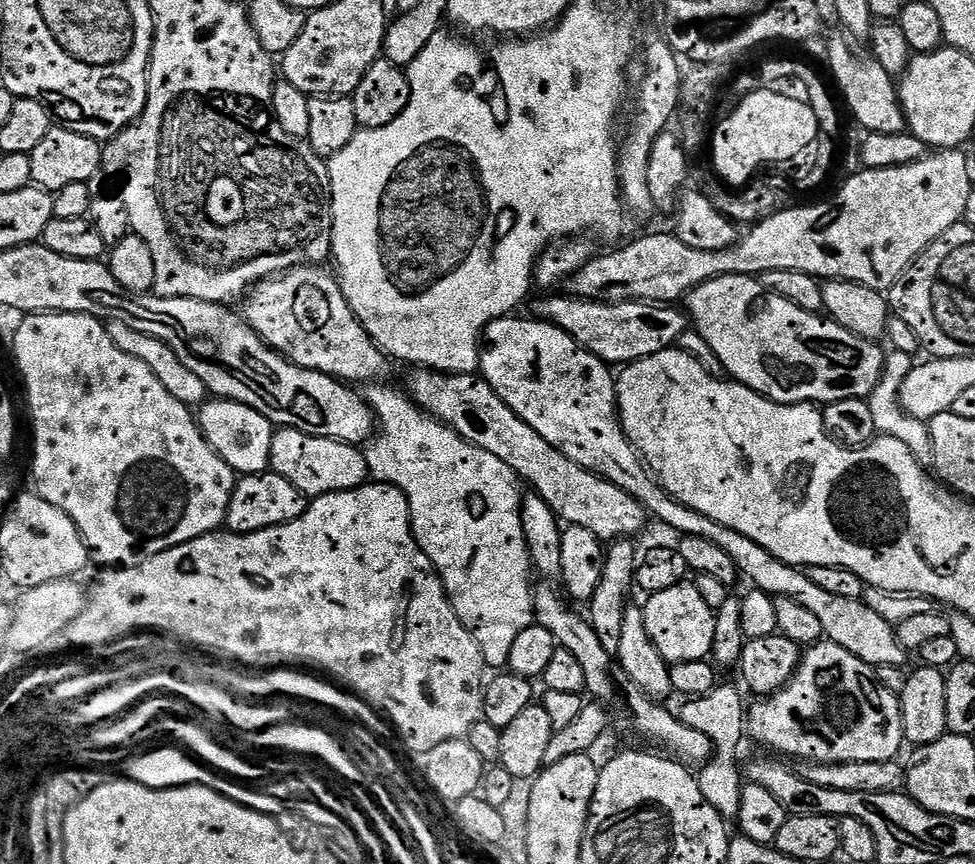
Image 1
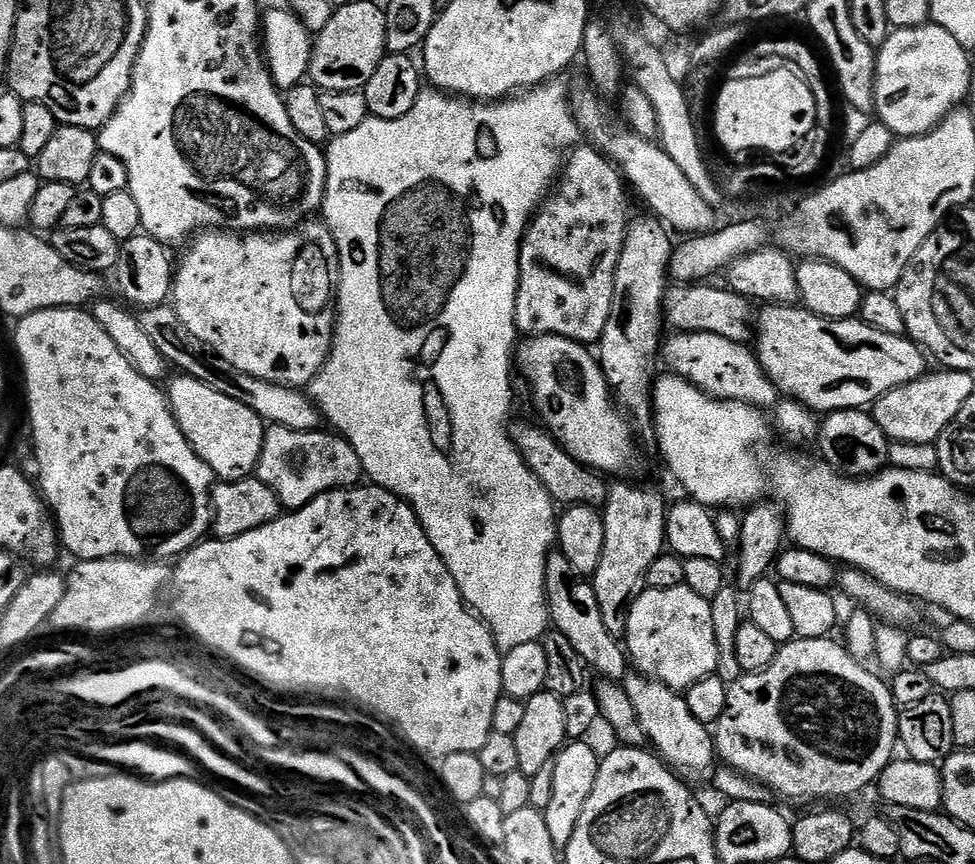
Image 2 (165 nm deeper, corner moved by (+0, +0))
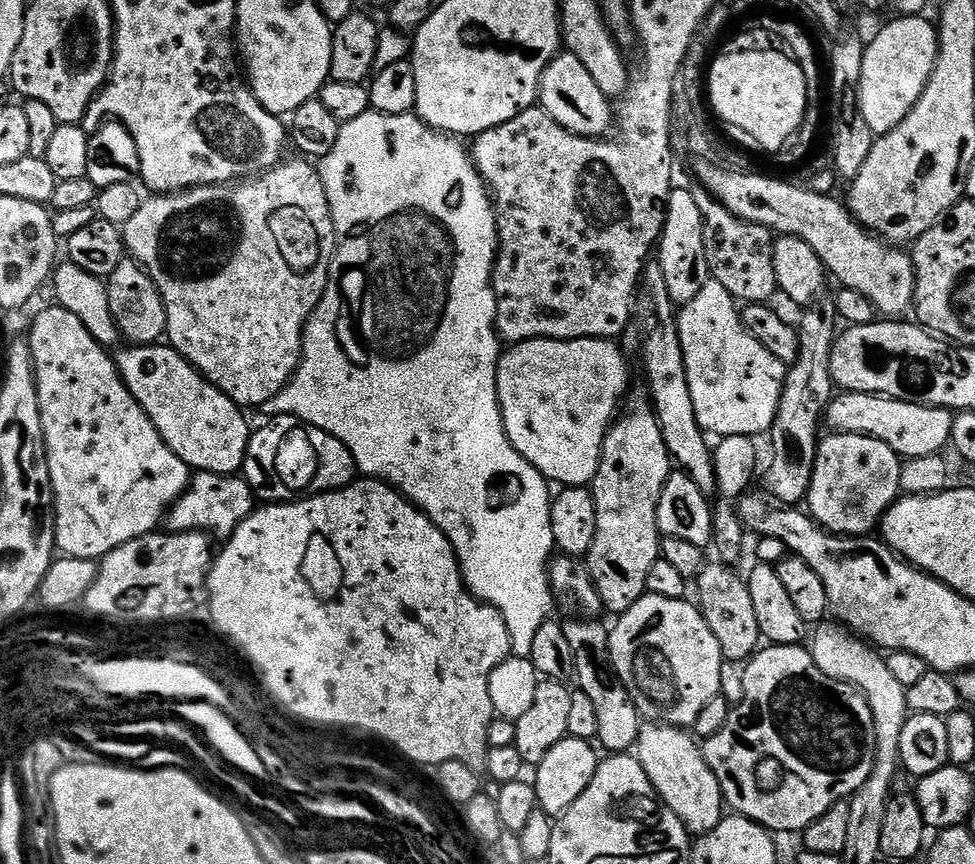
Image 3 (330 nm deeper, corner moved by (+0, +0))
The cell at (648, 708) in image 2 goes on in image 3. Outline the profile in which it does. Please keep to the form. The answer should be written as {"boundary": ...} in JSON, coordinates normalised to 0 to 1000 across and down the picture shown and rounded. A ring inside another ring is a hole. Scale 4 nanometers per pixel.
{"boundary":[[[662,837],[657,841],[656,860],[652,862],[650,873],[658,882],[658,891],[663,891],[663,900],[667,900],[680,931],[695,942],[706,964],[717,970],[736,956],[744,943],[745,932],[736,900],[732,900],[732,891],[728,891],[719,862],[706,851],[703,844],[688,843],[686,838]]]}

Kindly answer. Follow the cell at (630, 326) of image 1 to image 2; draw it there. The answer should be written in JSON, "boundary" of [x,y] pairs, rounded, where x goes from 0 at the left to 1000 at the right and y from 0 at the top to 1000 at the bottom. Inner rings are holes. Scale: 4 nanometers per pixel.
{"boundary":[[[690,328],[681,340],[681,362],[679,370],[689,378],[690,385],[727,384],[741,391],[749,391],[749,396],[766,399],[773,389],[773,352],[763,343],[748,337],[745,331],[729,333],[729,328],[713,329]]]}

